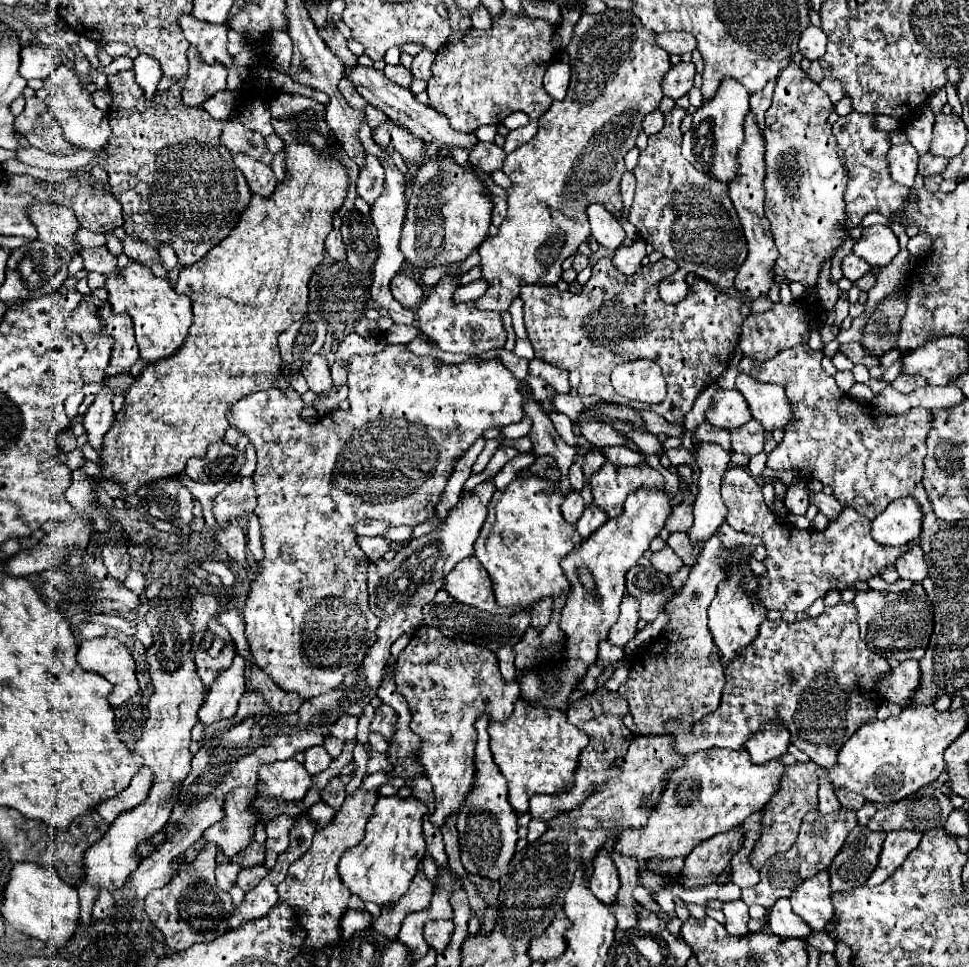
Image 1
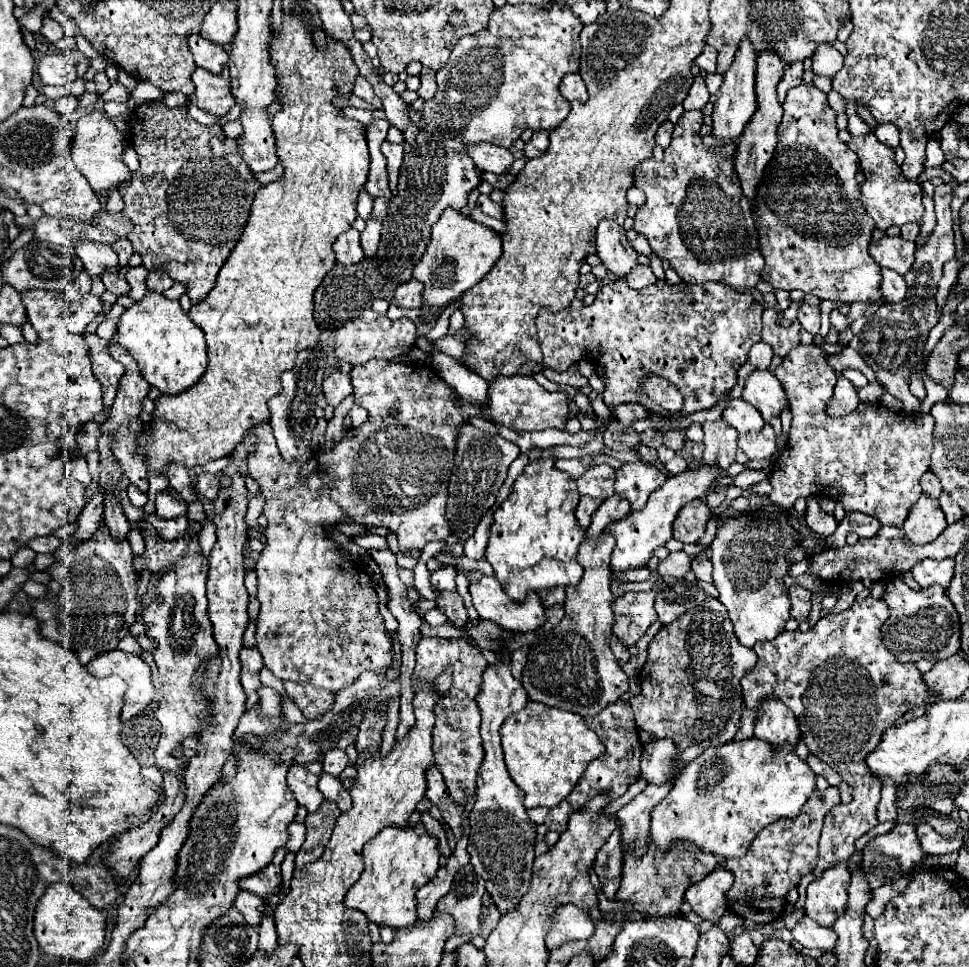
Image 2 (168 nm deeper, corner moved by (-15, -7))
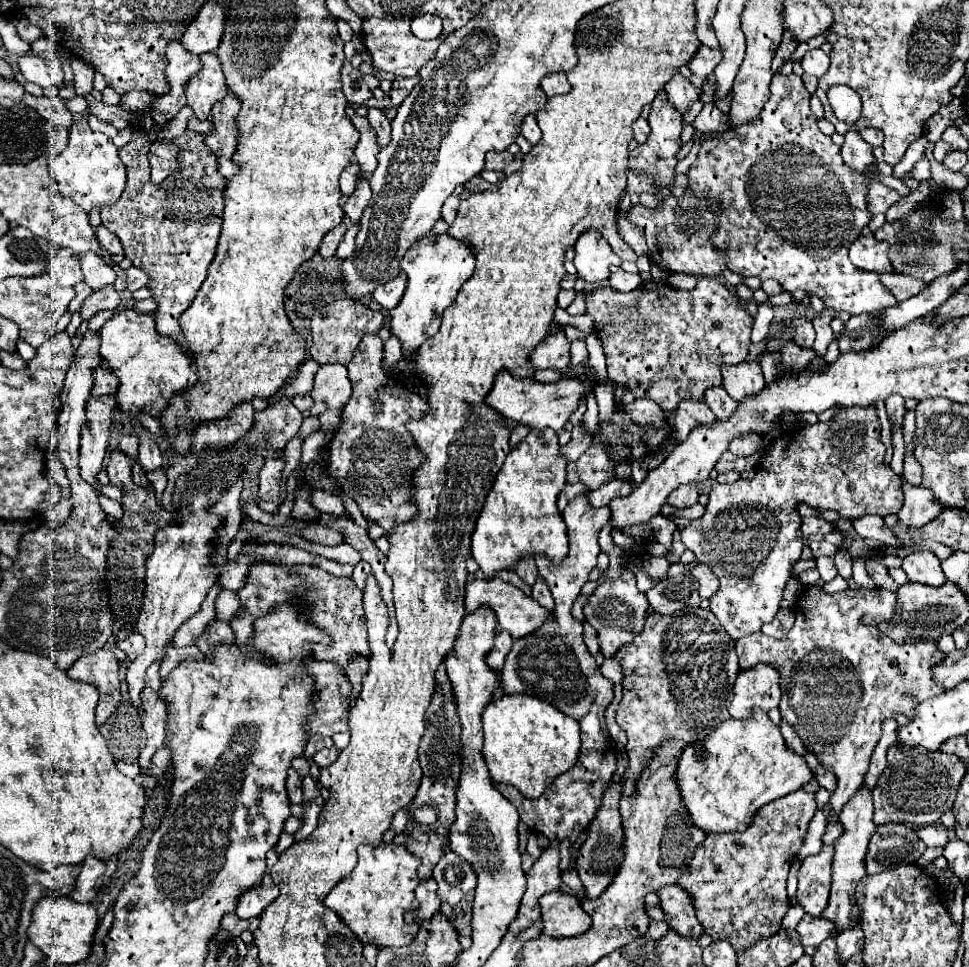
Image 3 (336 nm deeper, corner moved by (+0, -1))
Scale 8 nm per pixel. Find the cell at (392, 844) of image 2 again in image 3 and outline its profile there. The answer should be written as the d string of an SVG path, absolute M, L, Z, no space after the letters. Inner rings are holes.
M403 844L359 846L357 866L325 896L325 906L337 912L361 942L371 942L375 946L405 946L419 930L417 924L407 926L403 920L405 910L417 908L415 888L419 884L419 866L421 862L417 862Z

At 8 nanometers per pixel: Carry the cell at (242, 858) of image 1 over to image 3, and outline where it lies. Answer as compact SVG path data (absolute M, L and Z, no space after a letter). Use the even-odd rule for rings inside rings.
M265 874L261 886L255 886L253 890L245 890L241 898L237 900L237 910L235 914L239 918L253 918L263 912L267 904L271 904L279 896L279 888L273 884L271 876Z

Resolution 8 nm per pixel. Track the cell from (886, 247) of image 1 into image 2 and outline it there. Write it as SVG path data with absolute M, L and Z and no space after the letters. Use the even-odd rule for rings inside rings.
M884 236L880 240L872 240L870 242L870 256L882 266L882 268L890 268L896 270L900 276L904 276L914 260L914 250L916 244L908 242L900 236L892 238L892 236Z

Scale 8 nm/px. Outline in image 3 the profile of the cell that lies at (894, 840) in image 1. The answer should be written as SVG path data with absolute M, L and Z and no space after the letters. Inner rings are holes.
M933 824L933 826L917 826L915 834L927 844L927 846L945 846L947 844L947 834L949 830L943 824Z

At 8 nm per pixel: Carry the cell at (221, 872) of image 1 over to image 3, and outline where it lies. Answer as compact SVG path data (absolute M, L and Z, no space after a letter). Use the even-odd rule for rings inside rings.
M225 914L225 918L221 920L221 926L227 928L233 936L239 936L243 930L255 930L259 926L257 918L249 918L249 920L241 920L235 914Z

